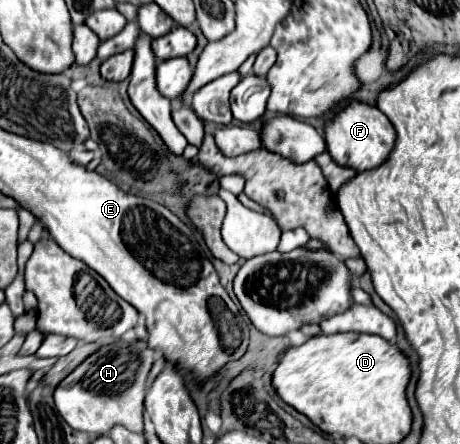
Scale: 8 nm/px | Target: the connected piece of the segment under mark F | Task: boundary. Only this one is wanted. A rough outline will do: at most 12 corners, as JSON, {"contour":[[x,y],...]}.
{"contour":[[353,100],[325,122],[337,164],[363,172],[385,162],[395,128]]}

